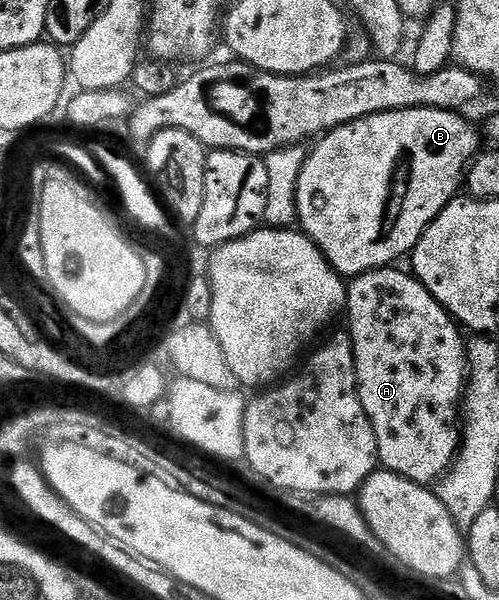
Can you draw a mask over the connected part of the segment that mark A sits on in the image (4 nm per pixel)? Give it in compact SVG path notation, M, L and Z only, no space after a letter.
M383 268L380 270L370 270L367 274L359 274L357 278L353 279L346 291L344 318L350 321L348 333L354 345L358 395L360 396L360 404L364 404L364 412L376 432L379 463L385 469L398 474L402 478L410 478L413 482L423 484L434 484L441 480L447 470L454 465L460 449L463 435L463 431L460 429L460 407L464 402L466 383L468 381L468 342L465 337L462 339L463 331L460 329L458 323L434 299L432 292L428 292L428 288L424 288L424 284L420 284L413 273L407 272L405 269L403 269L404 271L398 269Z

